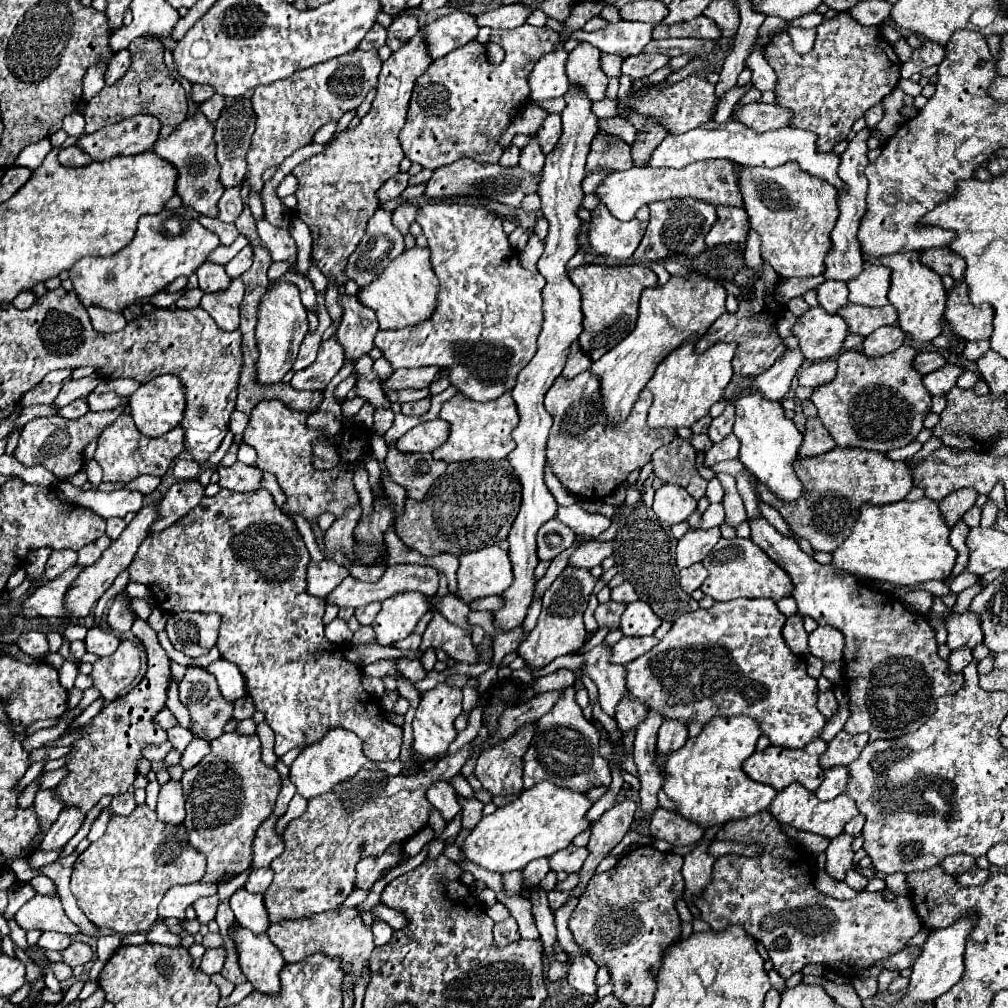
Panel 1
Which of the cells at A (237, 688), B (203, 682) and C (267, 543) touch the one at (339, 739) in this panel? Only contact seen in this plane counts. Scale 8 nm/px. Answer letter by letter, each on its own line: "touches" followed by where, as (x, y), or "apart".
A: apart
B: apart
C: touches (348, 730)

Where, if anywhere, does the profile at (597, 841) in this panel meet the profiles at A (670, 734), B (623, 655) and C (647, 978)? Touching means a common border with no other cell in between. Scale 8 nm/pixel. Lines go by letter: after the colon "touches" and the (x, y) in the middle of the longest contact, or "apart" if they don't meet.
A: apart
B: apart
C: touches (586, 885)

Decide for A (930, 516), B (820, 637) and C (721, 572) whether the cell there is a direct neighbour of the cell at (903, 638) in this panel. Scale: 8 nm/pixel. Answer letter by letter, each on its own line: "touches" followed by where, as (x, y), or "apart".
A: touches (842, 573)
B: touches (840, 632)
C: touches (774, 562)

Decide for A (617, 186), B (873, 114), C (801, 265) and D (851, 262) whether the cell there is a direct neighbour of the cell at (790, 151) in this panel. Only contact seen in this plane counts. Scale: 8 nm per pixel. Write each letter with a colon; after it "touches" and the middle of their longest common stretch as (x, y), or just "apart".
A: touches (694, 162)
B: apart
C: touches (798, 166)
D: touches (839, 175)

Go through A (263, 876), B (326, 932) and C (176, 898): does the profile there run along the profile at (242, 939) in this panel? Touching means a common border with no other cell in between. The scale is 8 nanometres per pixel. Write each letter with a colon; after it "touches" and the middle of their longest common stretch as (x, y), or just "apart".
A: apart
B: touches (276, 948)
C: apart

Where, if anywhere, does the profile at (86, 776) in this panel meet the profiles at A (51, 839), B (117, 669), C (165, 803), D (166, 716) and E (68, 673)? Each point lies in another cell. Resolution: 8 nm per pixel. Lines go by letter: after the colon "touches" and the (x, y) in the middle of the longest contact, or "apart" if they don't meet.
A: touches (78, 806)
B: touches (114, 700)
C: apart
D: touches (156, 722)
E: apart

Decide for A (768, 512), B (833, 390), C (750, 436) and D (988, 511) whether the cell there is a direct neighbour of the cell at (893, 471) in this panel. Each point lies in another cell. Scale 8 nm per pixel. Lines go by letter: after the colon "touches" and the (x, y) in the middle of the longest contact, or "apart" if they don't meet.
A: touches (778, 512)
B: touches (861, 448)
C: touches (775, 494)
D: apart

